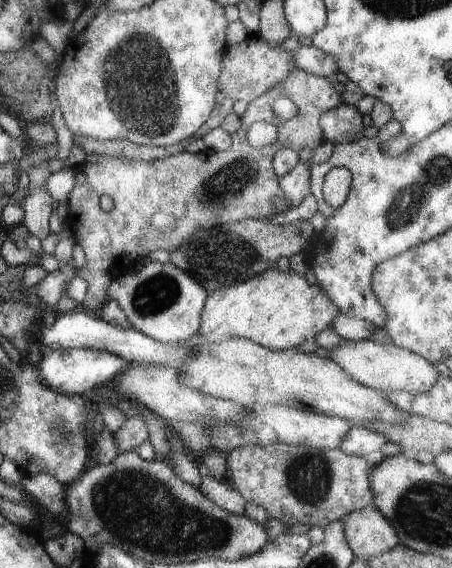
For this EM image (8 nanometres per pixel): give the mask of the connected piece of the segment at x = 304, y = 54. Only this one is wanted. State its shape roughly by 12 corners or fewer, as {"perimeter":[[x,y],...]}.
{"perimeter":[[312,45],[291,52],[295,68],[333,78],[337,65]]}

